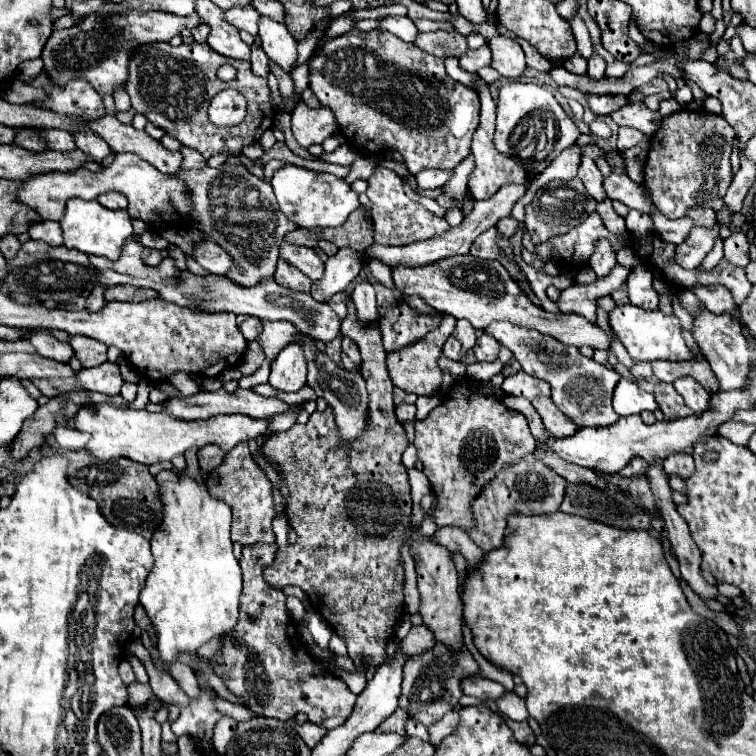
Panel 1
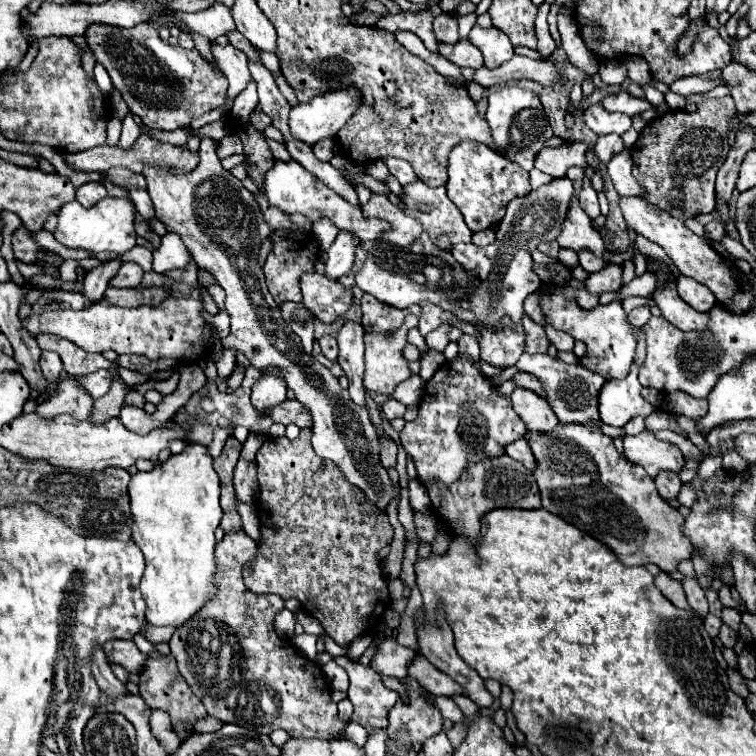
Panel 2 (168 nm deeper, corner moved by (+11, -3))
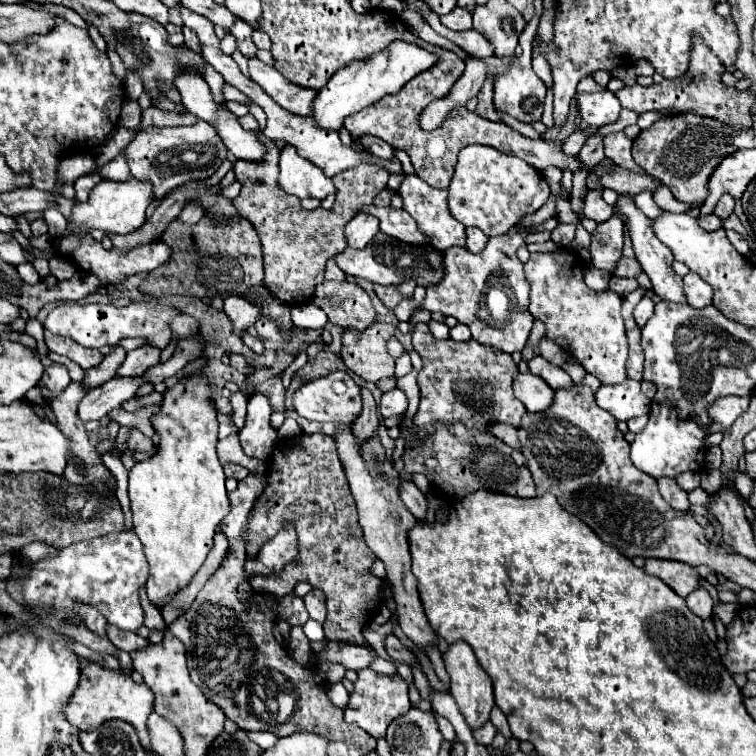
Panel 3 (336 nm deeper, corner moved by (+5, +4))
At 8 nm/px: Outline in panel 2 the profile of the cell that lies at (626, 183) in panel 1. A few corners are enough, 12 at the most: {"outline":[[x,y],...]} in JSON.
{"outline":[[620,197],[626,223],[706,285],[734,315],[752,283],[684,221],[646,199]]}

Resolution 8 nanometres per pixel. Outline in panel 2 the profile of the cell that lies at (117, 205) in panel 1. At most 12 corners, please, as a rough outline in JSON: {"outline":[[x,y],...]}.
{"outline":[[100,181],[76,189],[82,207],[96,205],[106,187]]}

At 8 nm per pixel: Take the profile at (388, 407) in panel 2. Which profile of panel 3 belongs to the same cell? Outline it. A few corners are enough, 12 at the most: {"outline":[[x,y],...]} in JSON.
{"outline":[[394,388],[382,394],[380,412],[384,418],[404,414],[408,398]]}

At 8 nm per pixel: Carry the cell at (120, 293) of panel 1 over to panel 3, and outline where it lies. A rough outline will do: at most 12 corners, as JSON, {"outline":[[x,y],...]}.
{"outline":[[174,220],[160,240],[174,256],[142,294],[240,296],[264,278],[248,220],[210,236]]}

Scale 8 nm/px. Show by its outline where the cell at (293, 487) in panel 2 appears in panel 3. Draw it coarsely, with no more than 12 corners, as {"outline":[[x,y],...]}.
{"outline":[[334,440],[276,444],[248,556],[284,524],[298,556],[254,592],[326,594],[326,638],[366,646],[386,578],[370,572]]}

